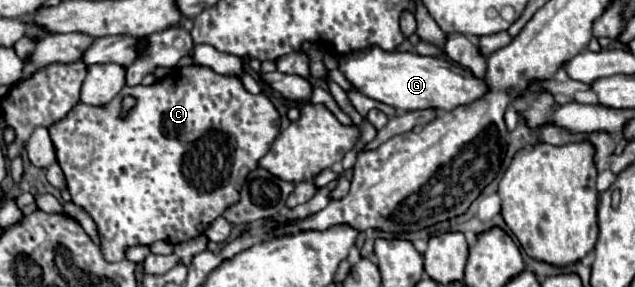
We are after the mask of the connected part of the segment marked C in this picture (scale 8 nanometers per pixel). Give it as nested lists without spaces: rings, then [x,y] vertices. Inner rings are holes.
[[[190,65],[190,67],[178,67],[174,69],[176,75],[166,75],[164,79],[156,81],[150,87],[124,87],[110,103],[106,105],[86,105],[82,101],[78,101],[68,113],[66,117],[58,119],[56,123],[52,123],[48,127],[50,131],[50,139],[56,147],[56,159],[64,171],[66,177],[66,185],[68,191],[72,195],[74,205],[78,205],[80,209],[84,209],[96,223],[98,235],[100,235],[100,251],[104,255],[106,261],[116,263],[126,259],[126,251],[128,247],[134,245],[152,245],[154,241],[166,241],[170,245],[178,245],[190,239],[196,239],[200,235],[204,235],[204,231],[210,227],[210,223],[220,217],[228,207],[232,207],[234,203],[240,201],[240,189],[248,177],[250,171],[254,171],[260,163],[260,159],[270,151],[272,141],[276,139],[278,131],[280,131],[280,115],[276,111],[276,107],[270,103],[270,99],[266,95],[252,95],[248,93],[238,77],[228,77],[228,75],[218,75],[208,67],[198,67],[198,65]],[[130,95],[136,99],[136,105],[124,115],[120,117],[122,111],[122,101],[124,97]]]

